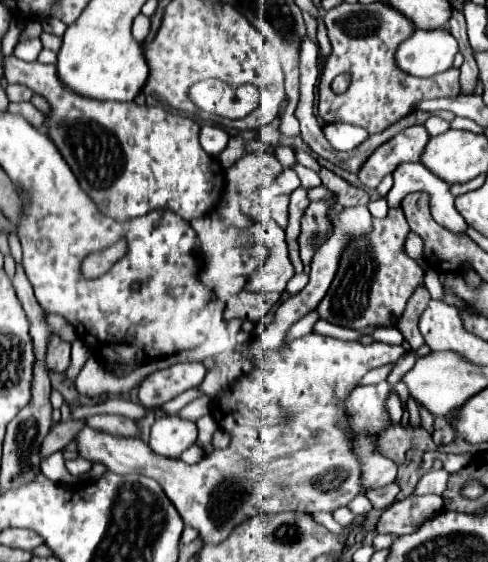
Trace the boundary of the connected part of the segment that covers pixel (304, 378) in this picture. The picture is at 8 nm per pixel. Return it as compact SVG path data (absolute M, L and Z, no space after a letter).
M364 205L342 209L338 215L330 217L330 223L332 223L332 235L326 241L326 245L322 245L312 257L308 285L298 295L292 295L284 303L280 303L272 325L262 335L258 335L256 341L250 345L248 355L254 357L254 369L248 375L234 381L228 389L224 389L212 401L212 417L216 419L220 429L232 435L230 447L226 447L224 451L214 451L206 455L196 465L188 465L184 461L172 461L172 459L162 461L162 455L148 449L148 445L140 439L122 439L122 437L98 433L90 429L88 425L78 433L80 457L88 461L102 461L112 473L120 473L120 475L140 473L146 477L154 477L162 485L164 493L174 503L178 513L182 515L184 523L198 529L200 539L204 543L222 543L236 525L260 513L334 511L338 507L348 505L360 493L360 465L352 453L350 435L342 427L346 417L342 411L342 401L350 393L352 383L338 381L344 377L334 375L330 393L326 393L324 373L352 373L352 369L376 369L376 367L398 361L400 355L404 355L404 347L380 343L380 341L372 341L364 345L360 341L340 341L340 339L324 337L316 333L308 333L300 339L294 339L290 345L284 345L284 335L288 327L292 327L298 319L310 313L310 305L318 305L318 301L326 295L336 275L344 249L354 239L364 239L366 233L372 231L372 217L368 207Z

